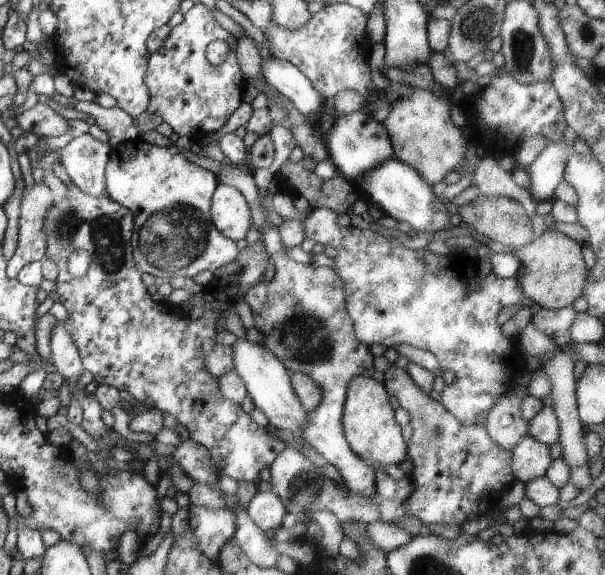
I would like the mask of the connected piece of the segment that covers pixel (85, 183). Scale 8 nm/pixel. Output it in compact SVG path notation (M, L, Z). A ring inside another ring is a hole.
M89 133L73 138L64 148L56 150L62 166L66 168L72 184L92 196L107 194L106 165L110 156L111 143L103 143Z

